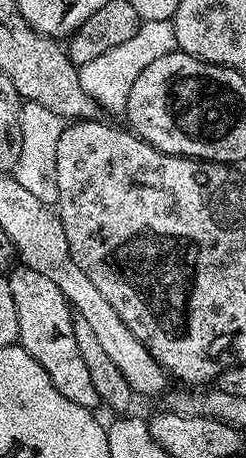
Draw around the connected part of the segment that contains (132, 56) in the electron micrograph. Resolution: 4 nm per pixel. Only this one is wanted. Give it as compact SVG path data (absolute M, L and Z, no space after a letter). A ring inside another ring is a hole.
M171 20L142 21L129 42L121 42L121 46L113 46L113 50L105 50L103 56L82 65L80 80L83 88L92 101L100 100L107 108L122 109L129 98L129 90L133 90L133 82L137 82L137 74L141 74L149 62L157 62L157 58L176 51L176 48L175 26Z

